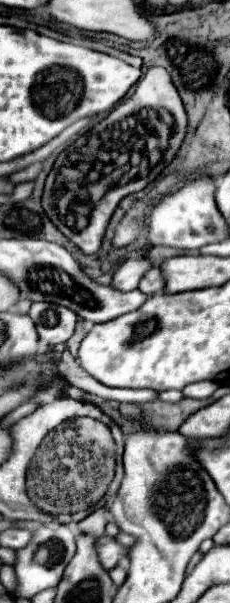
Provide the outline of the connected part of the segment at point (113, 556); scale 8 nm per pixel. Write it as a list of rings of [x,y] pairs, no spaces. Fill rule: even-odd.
[[[101,536],[97,538],[97,554],[101,558],[101,566],[105,566],[105,570],[111,570],[117,566],[119,558],[127,554],[127,548],[117,544],[111,536]]]

